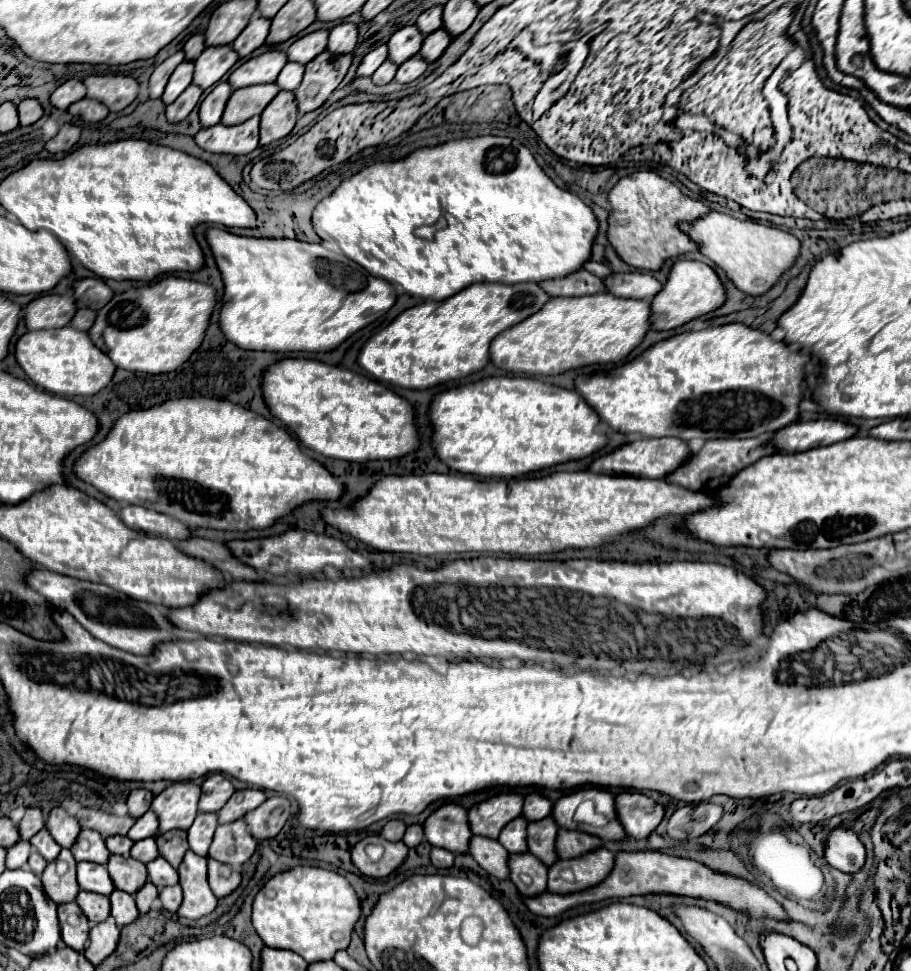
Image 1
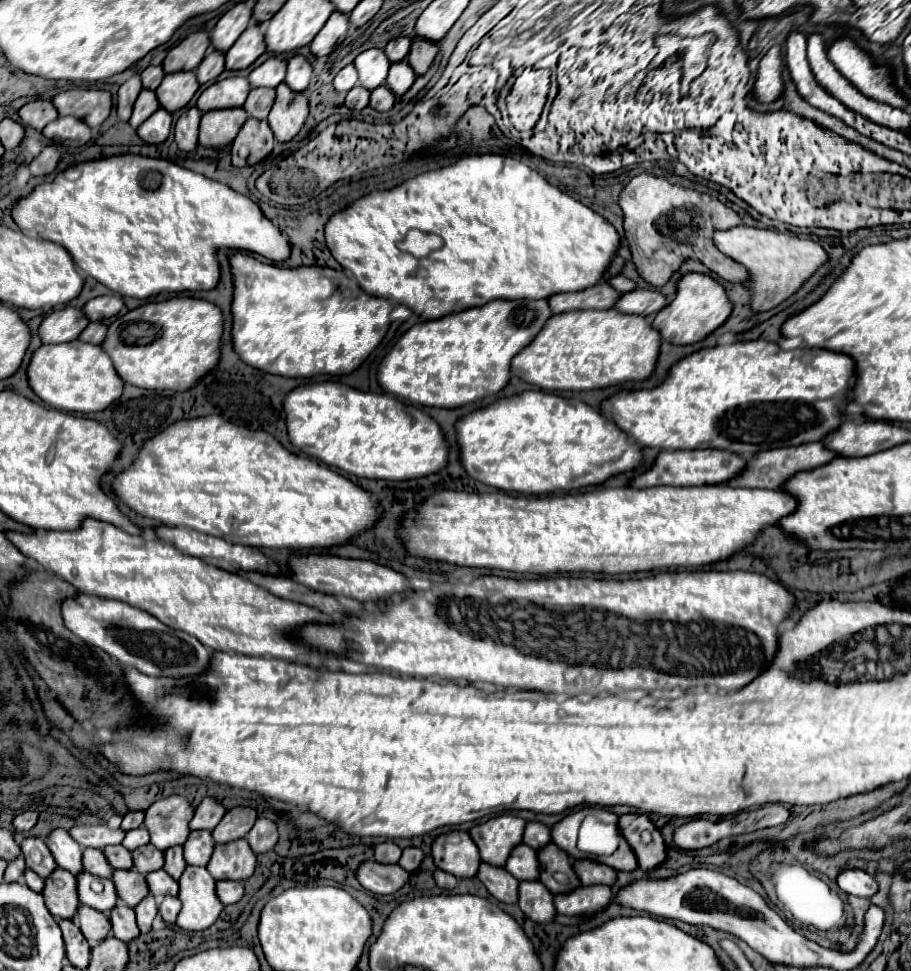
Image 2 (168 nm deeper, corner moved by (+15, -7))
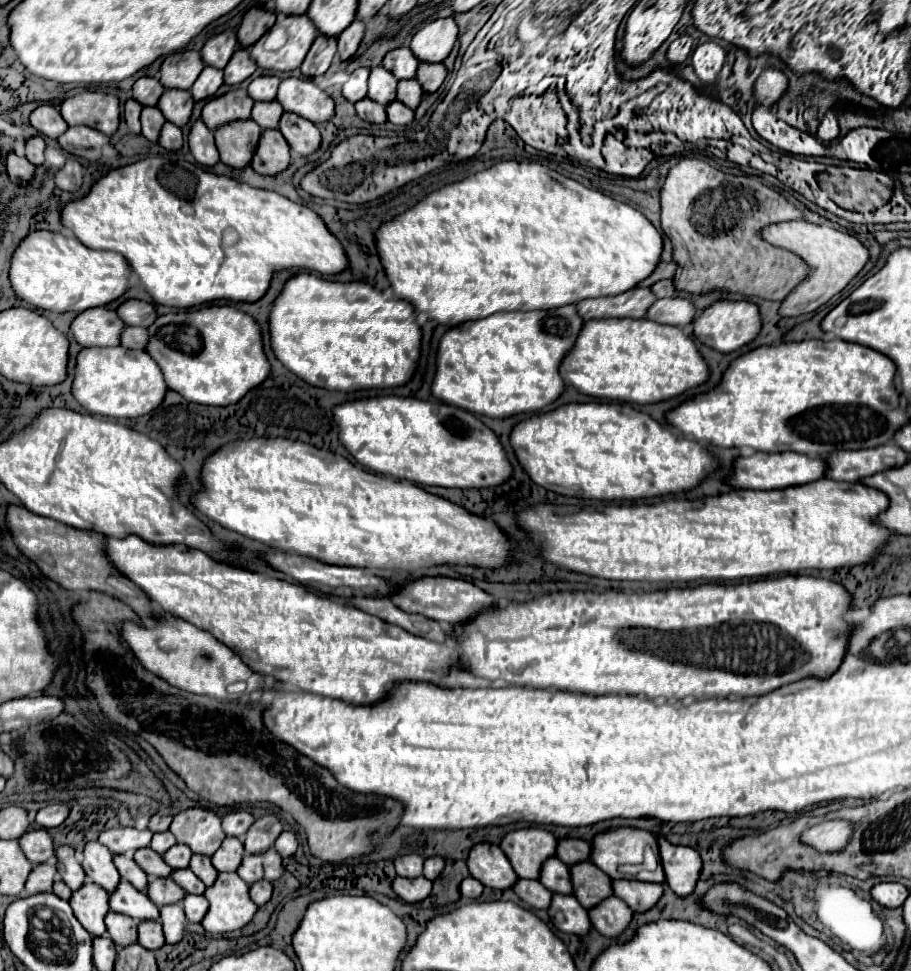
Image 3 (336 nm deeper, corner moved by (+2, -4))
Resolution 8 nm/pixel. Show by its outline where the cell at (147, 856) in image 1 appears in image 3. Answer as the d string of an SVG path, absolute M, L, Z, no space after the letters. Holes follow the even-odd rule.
M176 844L164 854L164 858L172 868L188 868L190 858L192 858L192 850L184 844Z

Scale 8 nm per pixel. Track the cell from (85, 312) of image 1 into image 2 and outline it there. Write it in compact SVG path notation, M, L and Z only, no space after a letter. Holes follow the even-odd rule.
M89 323L81 335L79 335L79 341L85 341L85 343L93 343L93 345L99 345L105 337L105 325L103 323Z

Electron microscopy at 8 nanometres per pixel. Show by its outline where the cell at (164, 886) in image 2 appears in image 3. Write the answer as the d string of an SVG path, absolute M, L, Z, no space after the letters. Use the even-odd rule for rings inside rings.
M188 868L186 870L174 870L170 878L176 884L180 884L188 894L204 894L204 890L206 890L204 882L192 870L188 870Z

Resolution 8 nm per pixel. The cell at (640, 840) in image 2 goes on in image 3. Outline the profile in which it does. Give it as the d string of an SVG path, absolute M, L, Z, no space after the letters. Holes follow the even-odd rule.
M660 838L658 842L660 842L660 858L668 886L680 898L690 896L698 884L702 870L700 854L688 846L674 846L664 838Z

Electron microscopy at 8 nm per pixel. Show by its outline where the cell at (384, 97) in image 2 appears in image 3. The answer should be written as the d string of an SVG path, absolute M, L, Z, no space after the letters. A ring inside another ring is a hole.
M392 102L388 108L388 120L392 124L398 124L398 126L406 126L414 120L414 110L410 110L408 106L404 106L402 102Z

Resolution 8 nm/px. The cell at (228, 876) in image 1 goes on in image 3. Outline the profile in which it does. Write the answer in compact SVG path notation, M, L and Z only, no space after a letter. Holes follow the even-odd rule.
M260 880L250 886L250 898L258 904L264 906L272 898L272 884L268 880Z

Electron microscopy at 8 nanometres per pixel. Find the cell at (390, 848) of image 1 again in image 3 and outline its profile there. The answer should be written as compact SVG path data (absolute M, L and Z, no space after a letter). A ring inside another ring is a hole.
M398 876L398 878L394 880L392 888L394 888L394 892L396 892L402 900L414 904L414 902L422 902L422 900L426 900L426 898L430 896L430 892L432 892L432 882L426 880L424 876L412 878L412 880Z

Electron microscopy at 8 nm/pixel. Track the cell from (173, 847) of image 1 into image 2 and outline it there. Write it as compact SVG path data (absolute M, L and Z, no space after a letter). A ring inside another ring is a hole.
M177 845L173 849L165 849L165 865L163 869L173 877L173 879L179 879L183 869L185 869L185 859L183 859L183 849Z

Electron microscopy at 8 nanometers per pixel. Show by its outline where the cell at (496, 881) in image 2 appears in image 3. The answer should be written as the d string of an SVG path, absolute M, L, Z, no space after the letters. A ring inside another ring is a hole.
M518 880L514 886L514 892L532 908L536 910L548 910L552 902L552 892L542 886L538 880Z

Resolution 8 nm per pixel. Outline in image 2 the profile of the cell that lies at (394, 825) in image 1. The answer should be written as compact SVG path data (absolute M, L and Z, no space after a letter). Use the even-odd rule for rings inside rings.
M393 841L377 843L373 849L375 849L375 861L379 863L397 863L401 857L401 849Z

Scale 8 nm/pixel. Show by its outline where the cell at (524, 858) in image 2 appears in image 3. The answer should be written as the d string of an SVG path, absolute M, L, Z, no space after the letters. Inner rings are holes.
M558 858L546 860L546 864L542 866L540 882L556 894L572 894L574 892L574 890L570 890L570 866L560 862Z

